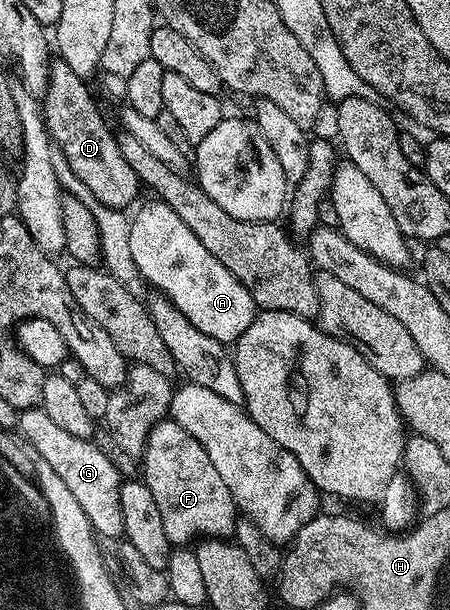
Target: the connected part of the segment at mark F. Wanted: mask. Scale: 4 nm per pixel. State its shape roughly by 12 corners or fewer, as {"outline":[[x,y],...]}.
{"outline":[[164,418],[140,457],[173,545],[238,510],[198,439]]}

